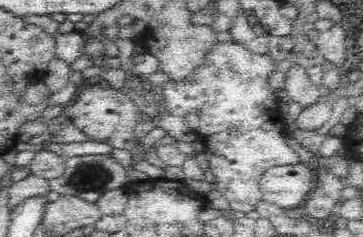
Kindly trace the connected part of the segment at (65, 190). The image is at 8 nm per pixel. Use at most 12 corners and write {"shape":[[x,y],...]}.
{"shape":[[107,154],[69,156],[50,191],[97,204],[129,182]]}

